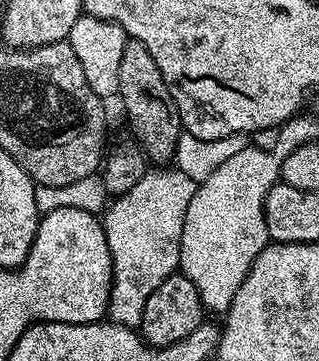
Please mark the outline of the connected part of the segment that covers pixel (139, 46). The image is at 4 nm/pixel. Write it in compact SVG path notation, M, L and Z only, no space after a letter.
M127 39L124 54L120 57L120 86L117 99L122 100L122 108L136 139L142 143L141 155L151 160L151 165L166 166L173 161L178 140L183 136L182 119L178 107L170 93L170 85L160 74L156 58L148 54L148 46L139 40Z

